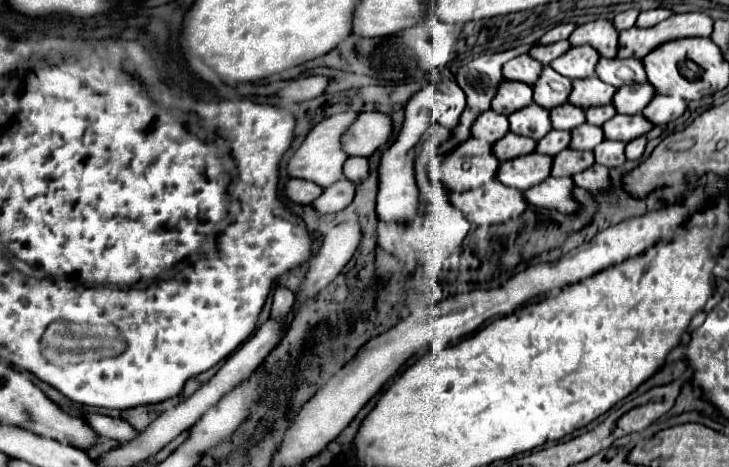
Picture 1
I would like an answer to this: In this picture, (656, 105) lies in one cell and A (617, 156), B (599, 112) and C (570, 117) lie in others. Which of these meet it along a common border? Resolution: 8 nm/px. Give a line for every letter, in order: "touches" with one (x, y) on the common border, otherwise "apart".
A: apart
B: apart
C: apart

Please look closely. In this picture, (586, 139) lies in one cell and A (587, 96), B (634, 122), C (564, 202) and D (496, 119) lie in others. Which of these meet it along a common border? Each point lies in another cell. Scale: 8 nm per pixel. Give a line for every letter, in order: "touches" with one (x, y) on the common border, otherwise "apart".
A: apart
B: touches (603, 132)
C: apart
D: apart

